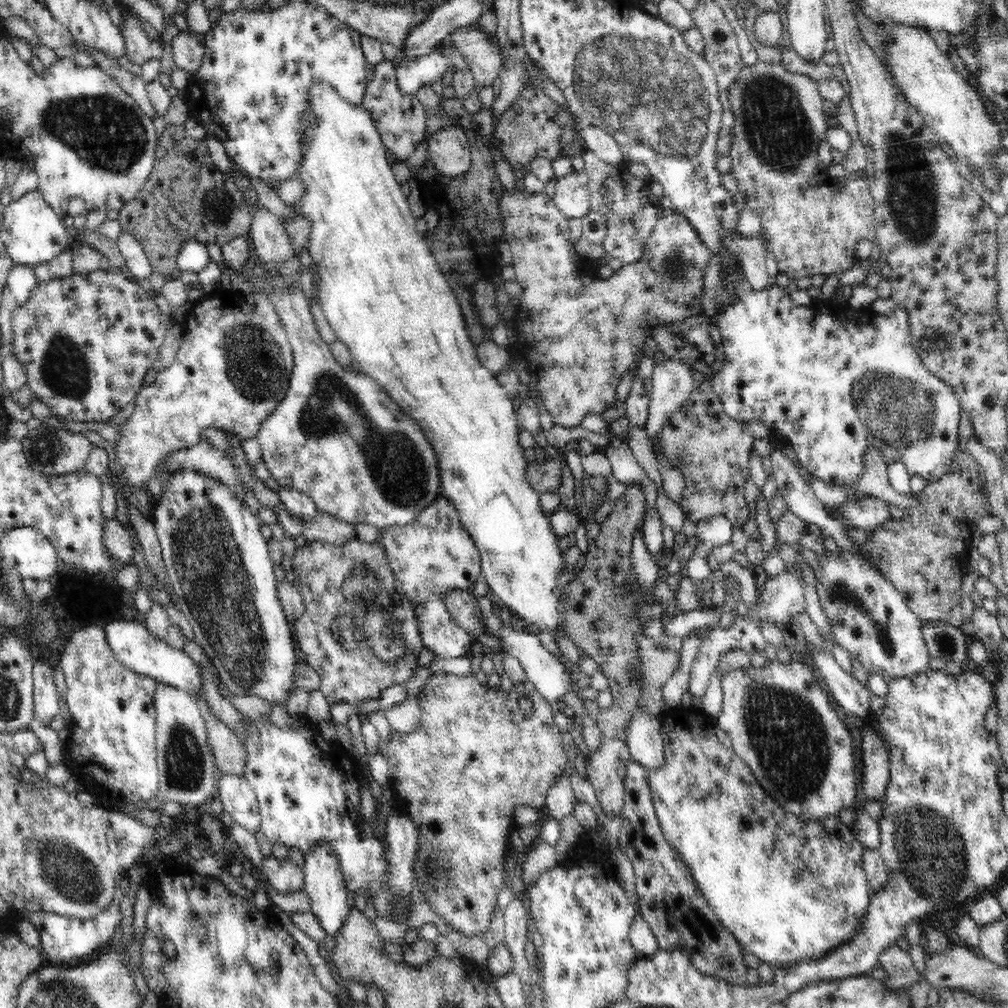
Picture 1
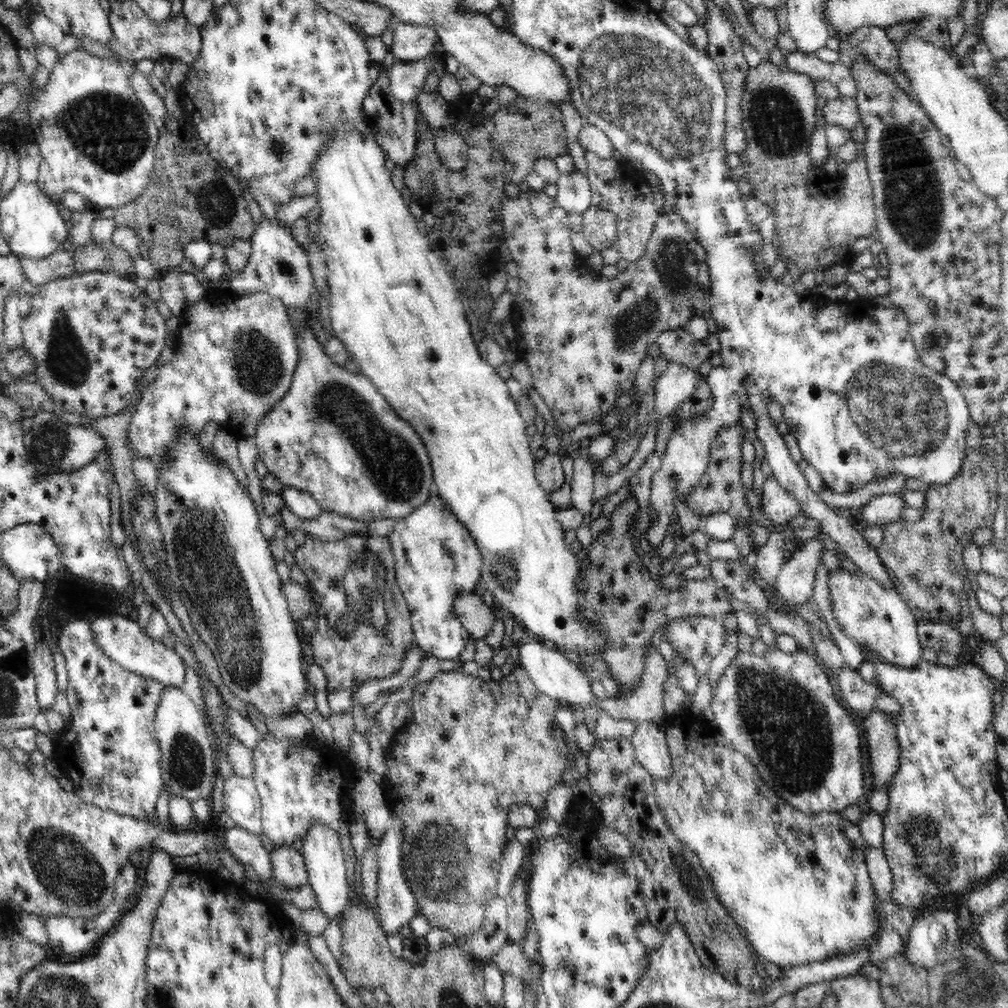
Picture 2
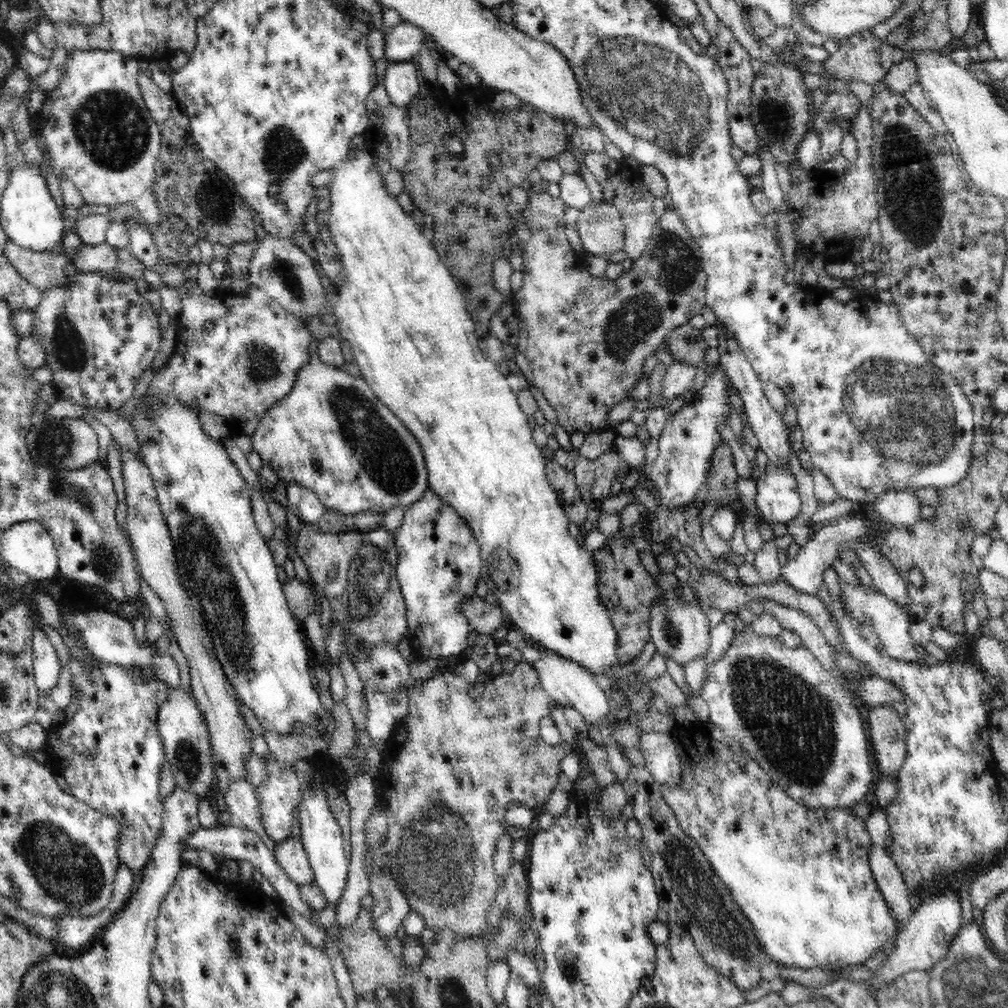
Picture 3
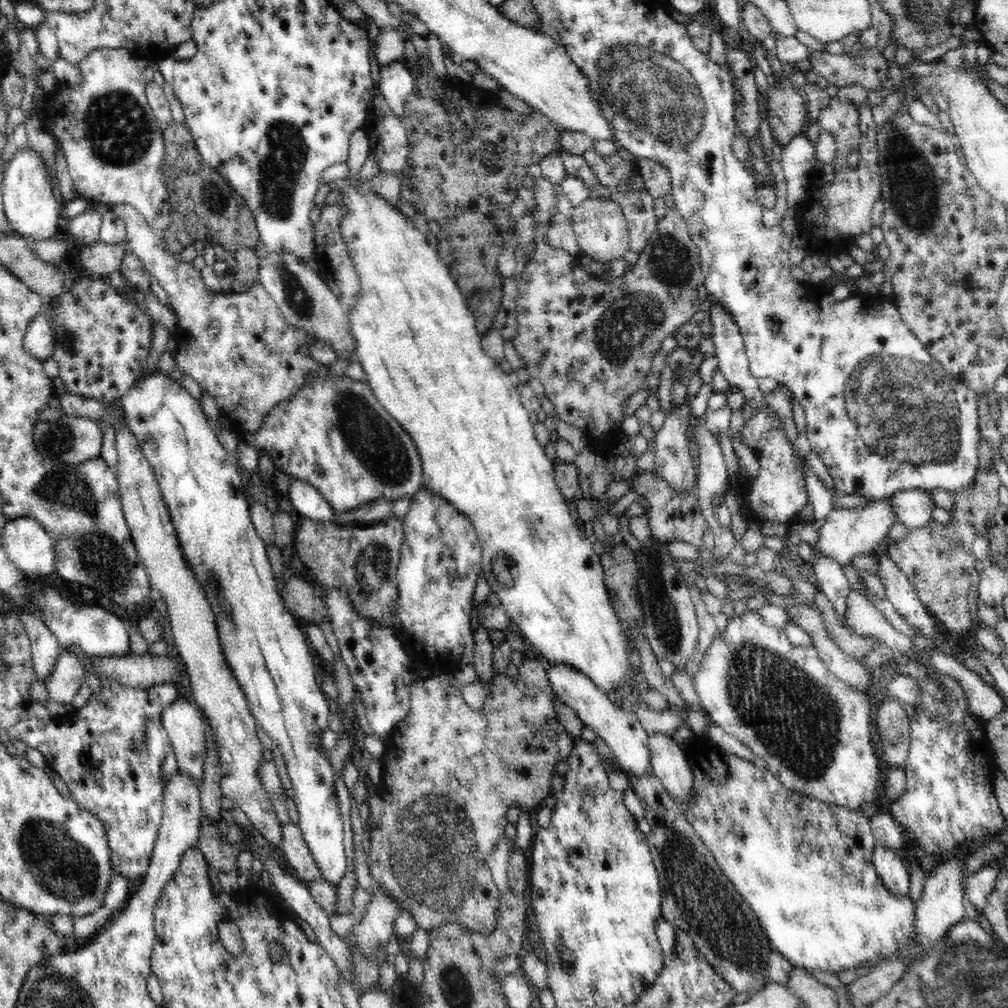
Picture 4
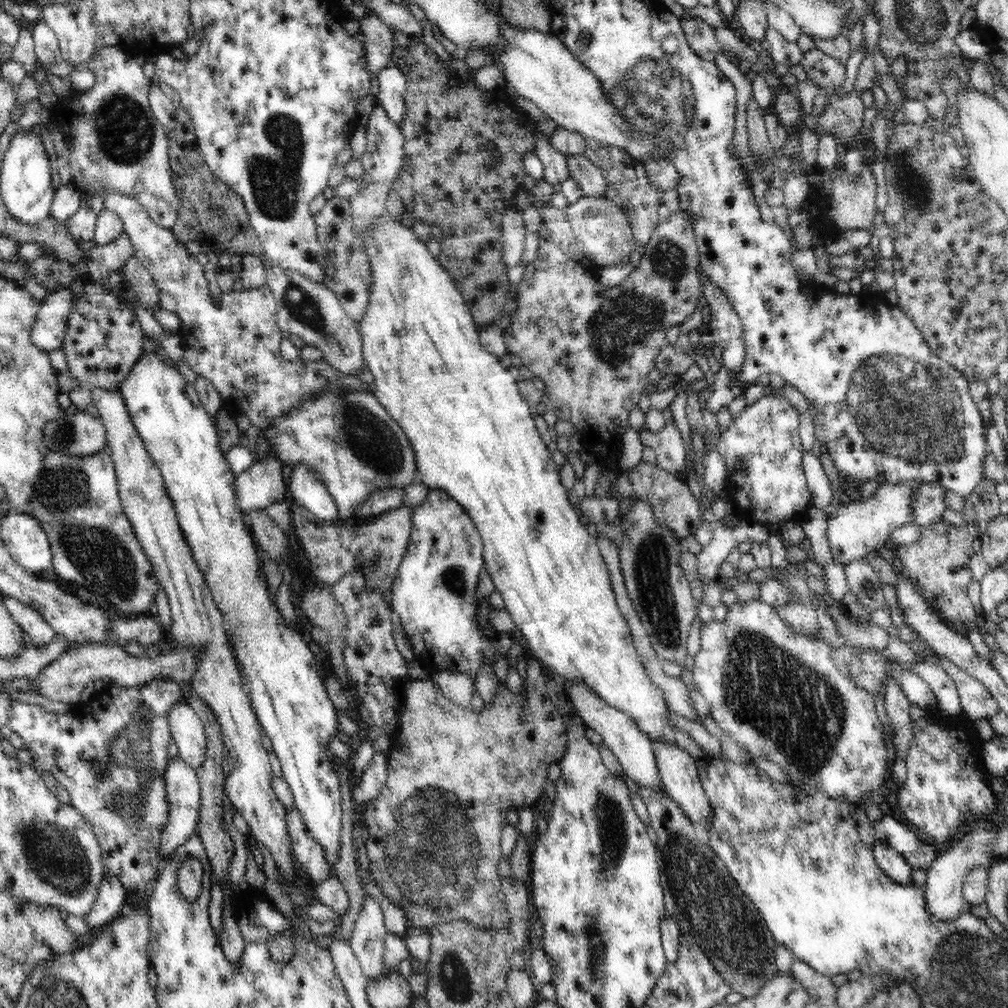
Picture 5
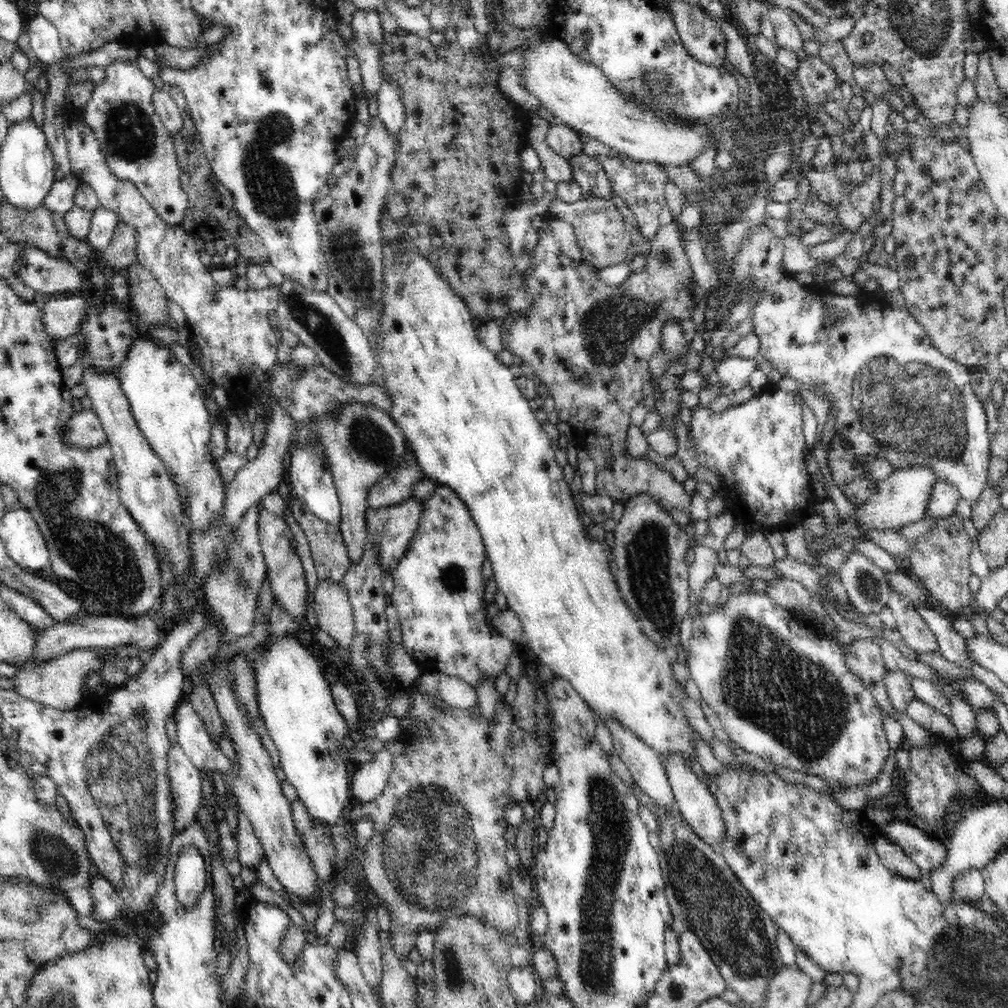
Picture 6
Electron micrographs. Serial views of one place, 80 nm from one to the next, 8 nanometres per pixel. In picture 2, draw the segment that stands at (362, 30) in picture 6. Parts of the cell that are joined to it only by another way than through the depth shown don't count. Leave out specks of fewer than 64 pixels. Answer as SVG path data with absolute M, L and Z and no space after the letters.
M398 23L393 36L391 53L395 61L418 61L440 51L436 31L425 24Z

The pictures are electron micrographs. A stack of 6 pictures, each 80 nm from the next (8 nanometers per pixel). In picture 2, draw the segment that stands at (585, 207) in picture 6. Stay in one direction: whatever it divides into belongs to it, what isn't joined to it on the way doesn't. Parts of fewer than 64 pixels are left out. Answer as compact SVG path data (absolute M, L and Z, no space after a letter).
M590 205L582 214L582 234L593 250L612 248L616 242L616 215Z

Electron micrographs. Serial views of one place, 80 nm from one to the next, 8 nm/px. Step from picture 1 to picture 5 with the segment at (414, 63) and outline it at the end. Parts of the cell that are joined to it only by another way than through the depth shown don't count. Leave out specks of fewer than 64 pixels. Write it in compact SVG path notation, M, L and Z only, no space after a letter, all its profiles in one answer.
M395 64L383 68L377 77L379 82L377 101L383 106L386 116L394 124L400 125L408 115L408 108L403 99L407 87L406 77Z

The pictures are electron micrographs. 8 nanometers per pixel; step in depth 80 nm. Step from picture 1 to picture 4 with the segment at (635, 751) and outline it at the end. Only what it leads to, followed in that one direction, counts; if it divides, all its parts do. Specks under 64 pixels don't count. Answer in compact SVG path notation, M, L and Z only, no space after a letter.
M665 734L648 736L649 768L670 795L685 799L693 795L693 774L684 749Z

